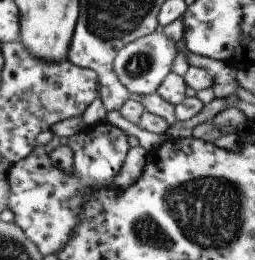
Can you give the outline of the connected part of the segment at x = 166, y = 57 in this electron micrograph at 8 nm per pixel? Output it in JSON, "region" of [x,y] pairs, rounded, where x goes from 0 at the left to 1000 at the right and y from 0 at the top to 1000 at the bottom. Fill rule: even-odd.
{"region":[[[624,104],[612,123],[584,131],[529,162],[490,177],[486,192],[459,215],[447,246],[451,277],[514,358],[545,365],[592,365],[616,358],[616,346],[639,323],[639,308],[675,277],[678,238],[694,215],[694,162],[639,131],[639,108]]]}

